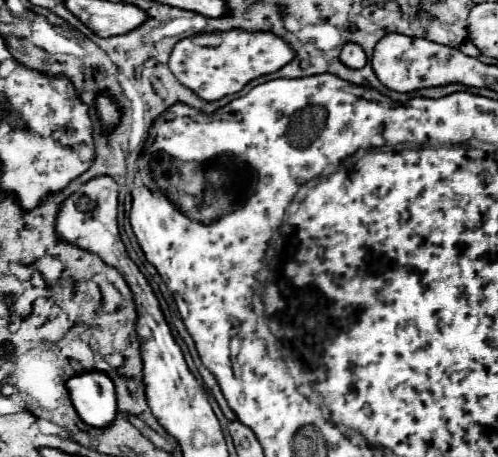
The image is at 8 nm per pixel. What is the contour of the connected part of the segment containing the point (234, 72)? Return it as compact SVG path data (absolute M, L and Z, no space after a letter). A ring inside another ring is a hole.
M225 31L219 37L193 35L181 39L169 57L169 69L181 85L191 89L199 99L211 103L229 93L239 93L247 81L279 71L293 59L293 49L273 33L247 33L247 31ZM229 59L237 63L229 63Z

